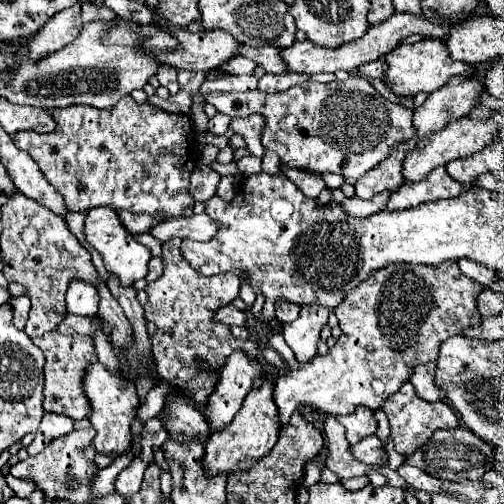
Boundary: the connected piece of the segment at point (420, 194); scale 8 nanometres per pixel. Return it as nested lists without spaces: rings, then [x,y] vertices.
[[[438,167],[420,183],[400,185],[398,191],[394,191],[390,201],[388,201],[388,211],[408,209],[408,207],[428,203],[428,201],[436,201],[436,199],[450,199],[450,197],[456,197],[462,191],[468,191],[472,187],[474,187],[472,183],[470,185],[468,183],[456,183],[448,175],[446,167]]]

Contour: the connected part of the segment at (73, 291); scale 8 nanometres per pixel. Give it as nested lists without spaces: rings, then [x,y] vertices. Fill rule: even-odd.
[[[72,281],[66,293],[68,313],[74,315],[96,315],[98,311],[98,291],[94,285],[84,281]]]

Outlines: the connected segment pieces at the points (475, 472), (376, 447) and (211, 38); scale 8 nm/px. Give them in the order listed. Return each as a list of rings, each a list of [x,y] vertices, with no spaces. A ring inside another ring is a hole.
[[[464,427],[440,429],[432,435],[428,443],[424,443],[412,457],[408,457],[408,463],[444,481],[452,481],[452,483],[476,481],[482,479],[482,475],[494,467],[494,451],[486,441],[482,441],[480,437],[476,437],[472,431]]]
[[[372,435],[368,439],[362,439],[362,443],[352,447],[352,453],[354,453],[354,457],[358,461],[372,463],[372,465],[380,465],[384,461],[384,457],[386,457],[384,443],[376,435]]]
[[[170,29],[172,35],[180,41],[180,49],[160,55],[162,63],[174,65],[178,69],[186,71],[210,71],[216,67],[222,67],[228,63],[230,57],[240,55],[240,43],[228,35],[226,31],[214,29],[214,31],[198,31],[188,33],[184,29]]]

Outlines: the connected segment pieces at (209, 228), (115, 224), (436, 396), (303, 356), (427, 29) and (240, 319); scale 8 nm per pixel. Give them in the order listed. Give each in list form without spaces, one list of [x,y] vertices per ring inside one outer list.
[[[206,213],[192,215],[192,217],[180,217],[162,221],[152,231],[148,231],[152,237],[156,237],[160,243],[166,243],[168,239],[180,237],[180,239],[192,239],[192,241],[208,241],[218,231],[218,225],[214,219],[210,219]]]
[[[96,207],[92,211],[88,211],[86,215],[86,223],[84,223],[84,239],[88,245],[92,245],[104,259],[106,271],[108,275],[116,277],[120,281],[120,285],[128,287],[130,283],[134,283],[136,279],[146,277],[148,271],[148,261],[150,261],[150,249],[140,245],[128,231],[124,231],[124,227],[120,227],[120,219],[118,213],[112,207]]]
[[[426,363],[420,367],[414,367],[408,383],[412,383],[416,387],[416,395],[424,401],[440,401],[444,399],[444,391],[436,389],[434,385],[434,371],[436,371],[436,363]]]
[[[320,303],[304,305],[300,317],[282,327],[282,335],[290,349],[294,351],[298,363],[306,363],[316,355],[316,345],[320,341],[320,331],[328,323],[330,307],[320,307]]]
[[[394,11],[392,17],[388,17],[384,23],[378,25],[370,25],[366,35],[352,41],[352,43],[342,43],[340,47],[316,47],[316,43],[312,41],[302,41],[302,43],[294,43],[292,47],[286,47],[282,51],[282,59],[288,63],[288,69],[294,73],[334,73],[338,69],[344,71],[352,71],[368,61],[376,61],[382,55],[386,55],[388,51],[392,51],[394,45],[398,45],[402,39],[406,39],[410,33],[420,33],[422,37],[434,37],[434,39],[444,39],[448,35],[452,23],[448,23],[448,19],[436,19],[436,23],[432,23],[432,19],[428,19],[426,15],[406,15],[402,11]]]
[[[226,305],[226,307],[220,307],[220,311],[216,311],[214,319],[218,319],[218,323],[224,323],[228,327],[232,325],[244,325],[246,321],[246,315],[242,311],[238,311],[234,305]]]

